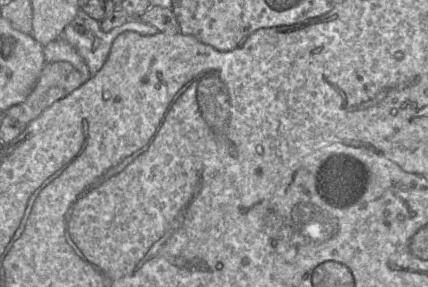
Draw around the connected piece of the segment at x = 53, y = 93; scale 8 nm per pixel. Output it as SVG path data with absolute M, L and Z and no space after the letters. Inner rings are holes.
M46 62L26 100L3 111L4 116L9 116L27 126L45 109L83 83L81 74L71 63Z

